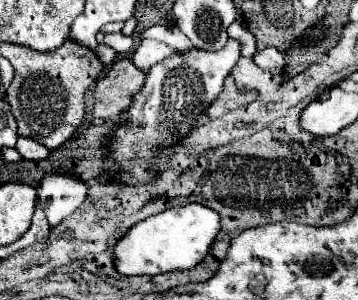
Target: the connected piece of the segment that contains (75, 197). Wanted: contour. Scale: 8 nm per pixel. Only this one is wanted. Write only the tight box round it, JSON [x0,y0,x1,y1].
[38,174,88,226]

